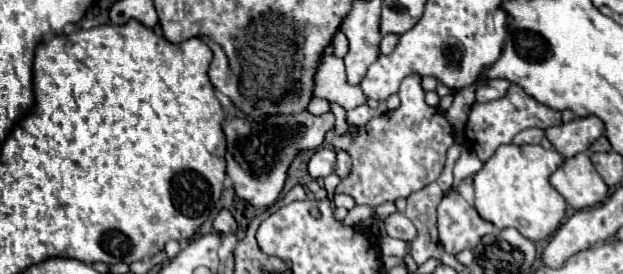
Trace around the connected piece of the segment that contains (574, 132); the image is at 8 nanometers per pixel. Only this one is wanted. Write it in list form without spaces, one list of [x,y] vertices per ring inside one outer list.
[[[597,116],[575,118],[573,122],[565,122],[559,126],[551,126],[545,130],[545,136],[555,146],[559,154],[571,158],[579,152],[587,152],[587,148],[605,132],[605,124]]]

